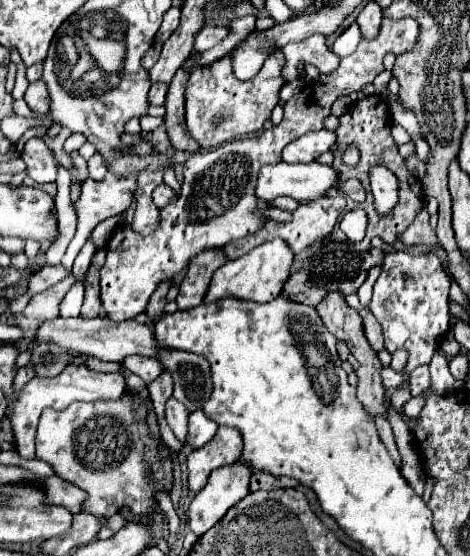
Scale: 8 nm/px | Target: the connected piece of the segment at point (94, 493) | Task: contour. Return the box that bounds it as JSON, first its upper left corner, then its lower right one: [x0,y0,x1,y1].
[36,394,172,518]

